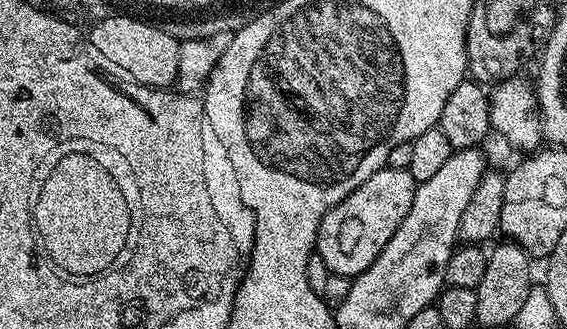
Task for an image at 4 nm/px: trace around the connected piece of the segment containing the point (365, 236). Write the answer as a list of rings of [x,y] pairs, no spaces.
[[[383,168],[372,176],[368,176],[368,180],[364,180],[364,184],[360,184],[348,197],[340,200],[338,206],[331,208],[322,217],[316,247],[316,253],[324,260],[330,273],[339,274],[351,280],[357,278],[359,274],[363,274],[376,260],[376,256],[380,256],[380,252],[384,252],[384,244],[388,244],[388,240],[392,240],[392,236],[396,232],[396,228],[400,228],[404,216],[408,216],[408,208],[412,208],[415,189],[416,183],[409,170]]]

